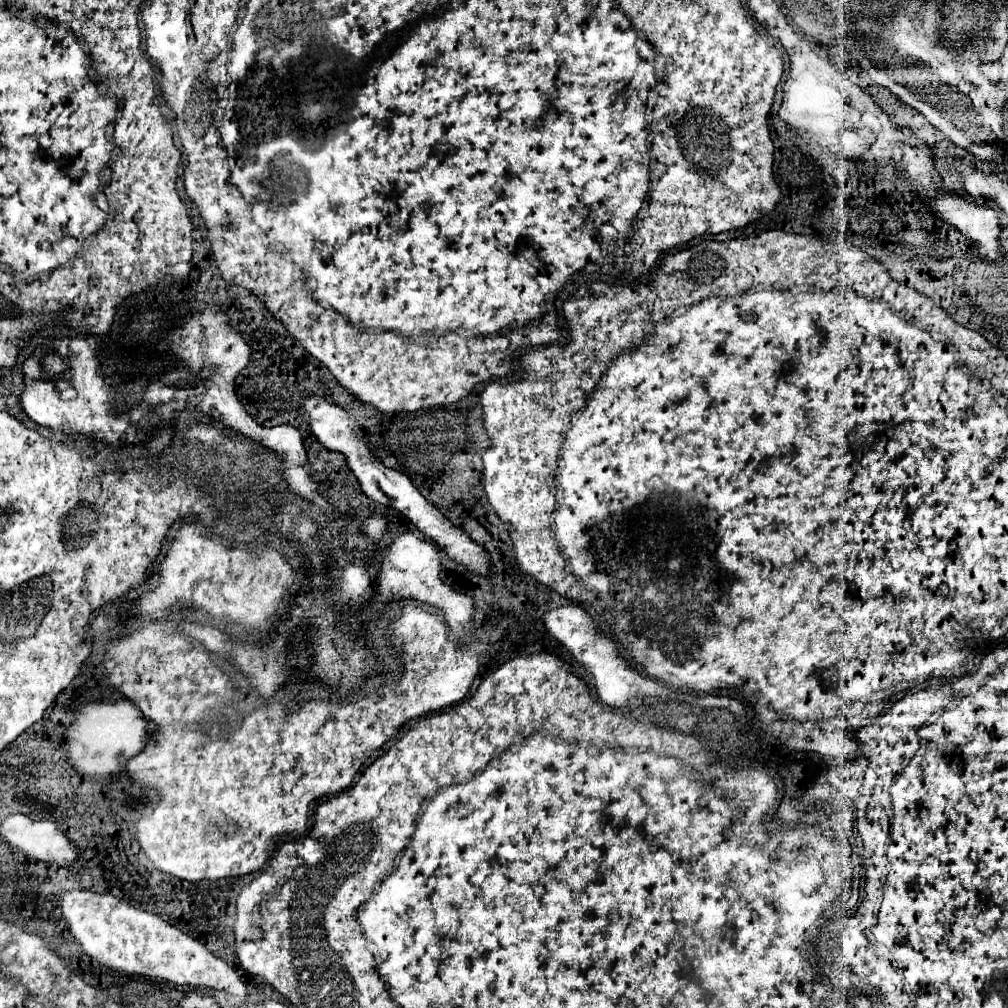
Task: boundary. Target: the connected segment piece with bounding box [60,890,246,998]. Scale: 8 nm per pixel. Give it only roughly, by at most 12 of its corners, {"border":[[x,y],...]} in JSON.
{"border":[[64,892],[92,960],[246,996],[232,966],[112,894]]}

